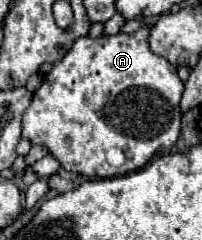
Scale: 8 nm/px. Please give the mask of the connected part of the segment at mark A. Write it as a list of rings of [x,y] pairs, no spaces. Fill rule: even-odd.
[[[142,25],[132,35],[116,33],[100,35],[96,39],[86,35],[74,41],[72,49],[52,67],[40,89],[34,93],[34,99],[22,117],[22,137],[30,139],[34,145],[46,145],[66,171],[98,179],[142,169],[156,153],[168,151],[180,135],[180,97],[184,83],[172,63],[152,53],[148,35],[150,27]],[[112,147],[122,149],[126,155],[126,161],[120,167],[110,167],[106,161],[106,151]]]

